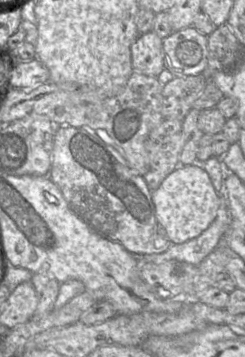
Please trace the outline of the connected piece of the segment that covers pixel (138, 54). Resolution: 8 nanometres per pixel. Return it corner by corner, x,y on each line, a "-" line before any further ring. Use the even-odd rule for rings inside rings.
154,31
140,34
131,45
133,69
153,77
158,77
165,69
163,39

